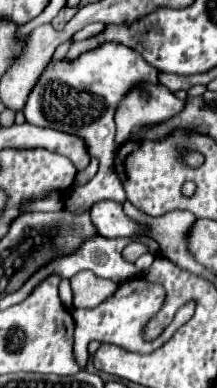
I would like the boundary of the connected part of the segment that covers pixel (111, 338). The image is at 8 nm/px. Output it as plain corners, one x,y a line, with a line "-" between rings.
143,277
131,279
123,285
119,285
119,289
115,291
115,295
107,301
103,301
99,307
95,309
75,309
73,311
73,319
75,319
75,341
73,341
73,355
75,361
79,363
79,367
85,367
85,349
89,345
89,341
105,341
105,343
113,343
119,345
127,351
135,351
135,353
151,353
157,347
161,347
183,323
187,323
187,319
191,319
194,314
195,302
190,301
185,307
179,309
179,313
175,315
173,323
169,327
163,329
163,333
155,339
155,341
145,341
143,339
143,327
147,325
147,319
153,319
153,315
157,315
163,307
163,287
161,285
153,285
147,283

